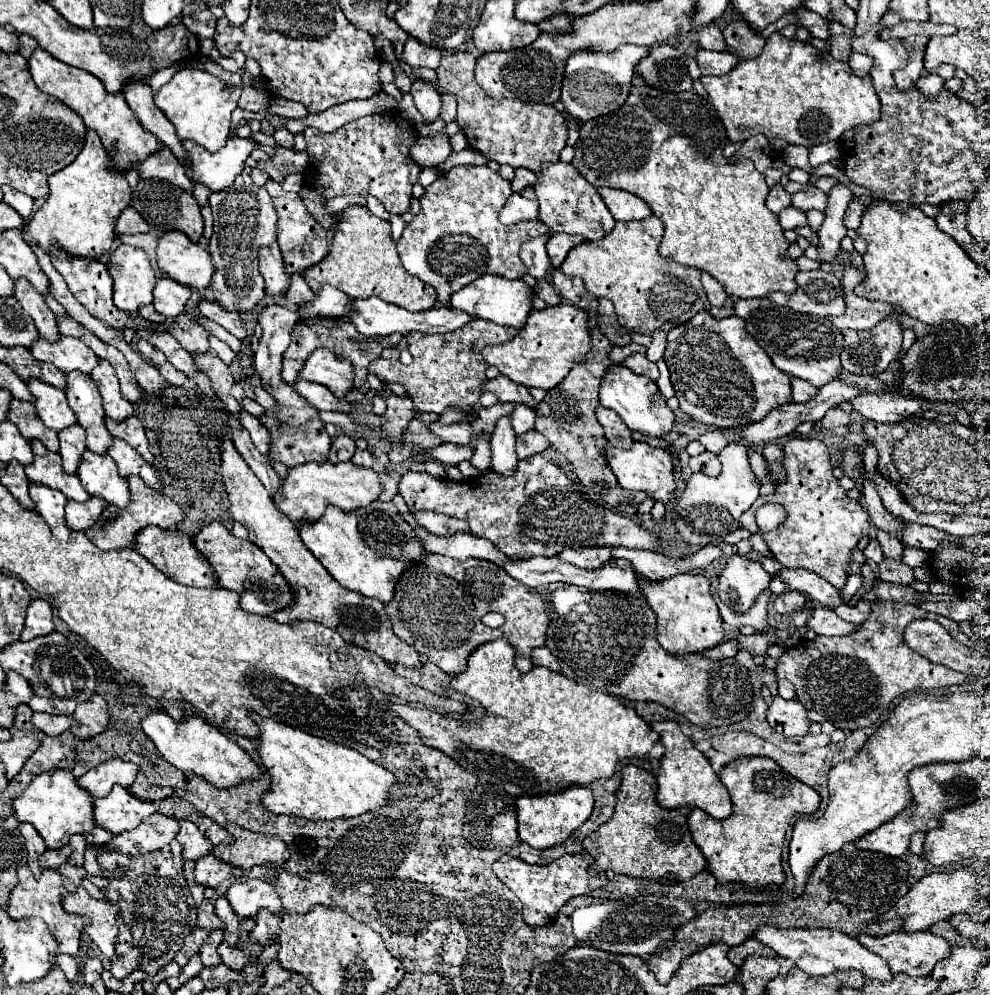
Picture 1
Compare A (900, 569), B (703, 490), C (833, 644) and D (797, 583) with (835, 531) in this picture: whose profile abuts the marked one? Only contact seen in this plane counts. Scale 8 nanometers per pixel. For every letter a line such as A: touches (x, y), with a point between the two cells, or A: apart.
A: apart
B: touches (747, 510)
C: apart
D: touches (815, 573)

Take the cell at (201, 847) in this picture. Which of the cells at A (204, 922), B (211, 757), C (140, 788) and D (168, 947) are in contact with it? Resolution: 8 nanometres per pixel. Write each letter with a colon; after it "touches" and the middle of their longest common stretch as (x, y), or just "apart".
A: apart
B: apart
C: apart
D: touches (180, 849)

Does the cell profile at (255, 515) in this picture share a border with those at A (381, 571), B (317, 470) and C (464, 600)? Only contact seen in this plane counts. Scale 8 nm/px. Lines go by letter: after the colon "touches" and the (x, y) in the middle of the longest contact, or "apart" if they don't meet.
A: touches (332, 575)
B: touches (282, 511)
C: touches (399, 636)

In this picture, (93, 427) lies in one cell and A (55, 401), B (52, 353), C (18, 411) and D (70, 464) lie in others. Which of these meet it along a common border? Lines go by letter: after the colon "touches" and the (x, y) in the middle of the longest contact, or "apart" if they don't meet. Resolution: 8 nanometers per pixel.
A: touches (70, 407)
B: touches (78, 371)
C: apart
D: touches (85, 433)

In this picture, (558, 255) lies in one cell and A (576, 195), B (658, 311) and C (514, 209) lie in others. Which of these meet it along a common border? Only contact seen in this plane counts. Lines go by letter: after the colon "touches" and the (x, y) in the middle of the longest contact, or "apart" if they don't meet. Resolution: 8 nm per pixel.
A: touches (570, 233)
B: touches (570, 251)
C: apart

